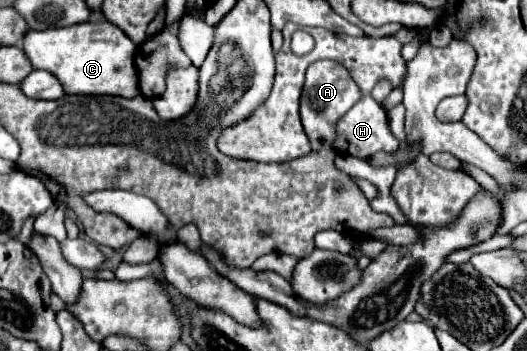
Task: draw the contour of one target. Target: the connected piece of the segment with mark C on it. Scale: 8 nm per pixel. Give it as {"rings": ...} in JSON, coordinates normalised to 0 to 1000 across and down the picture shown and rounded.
{"rings":[[[163,60],[87,88],[49,88],[42,145],[65,197],[102,208],[125,271],[262,271],[262,214],[254,197],[258,128],[209,60]]]}

